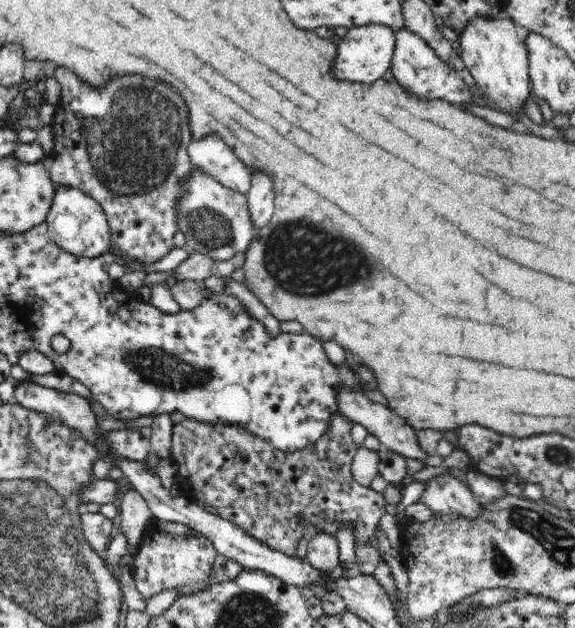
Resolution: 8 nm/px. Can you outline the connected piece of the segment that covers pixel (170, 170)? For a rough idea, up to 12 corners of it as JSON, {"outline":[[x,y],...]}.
{"outline":[[61,65],[51,180],[146,263],[176,247],[184,99]]}

